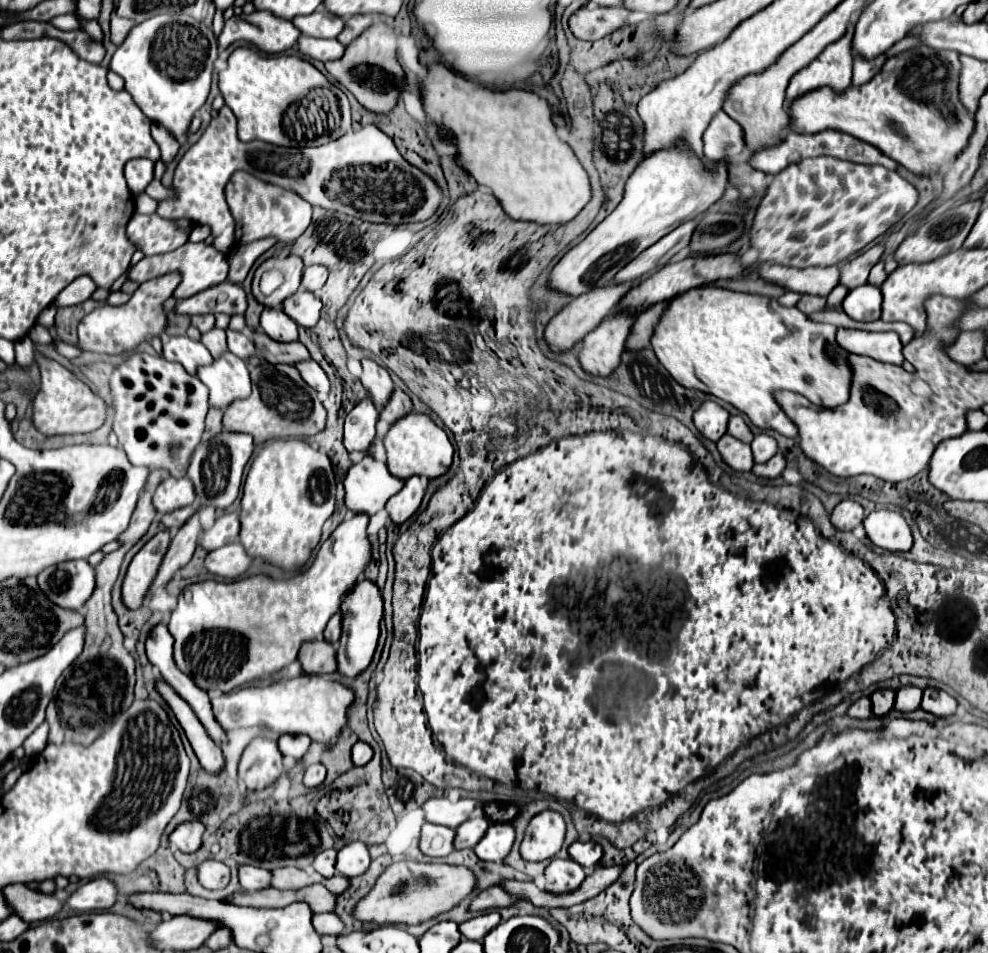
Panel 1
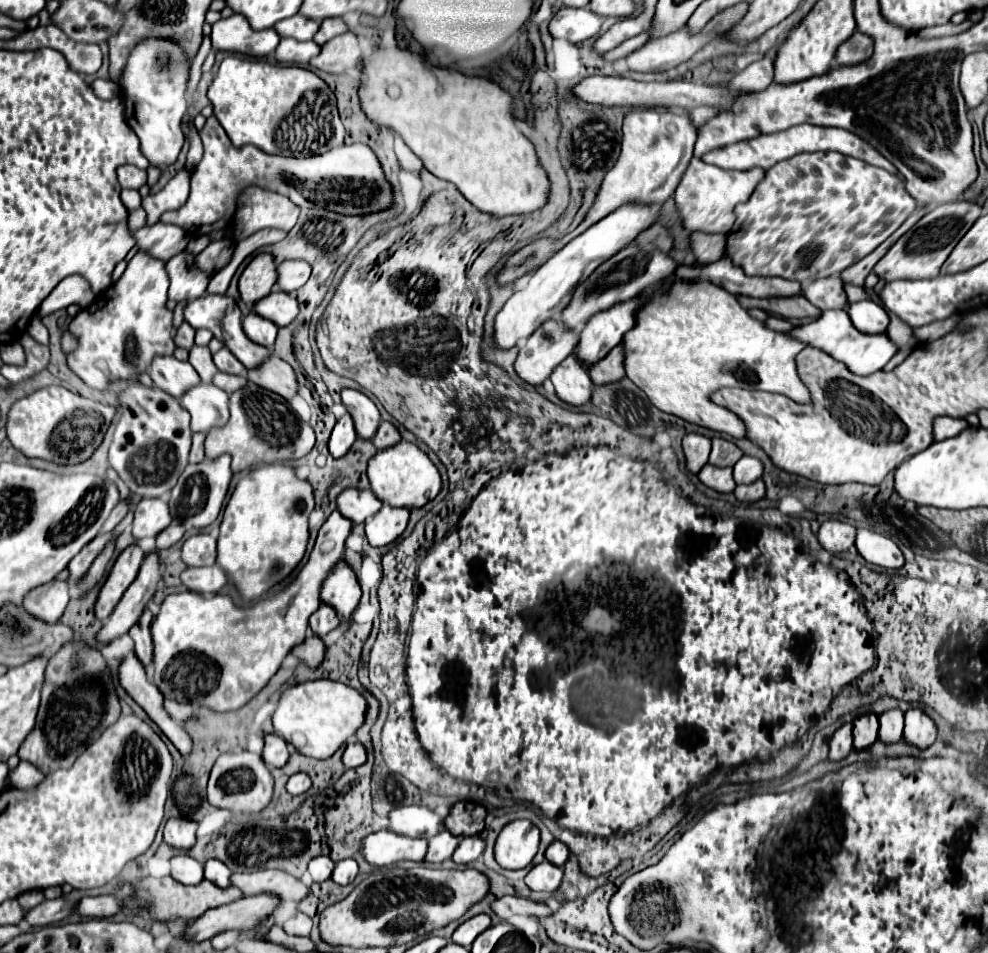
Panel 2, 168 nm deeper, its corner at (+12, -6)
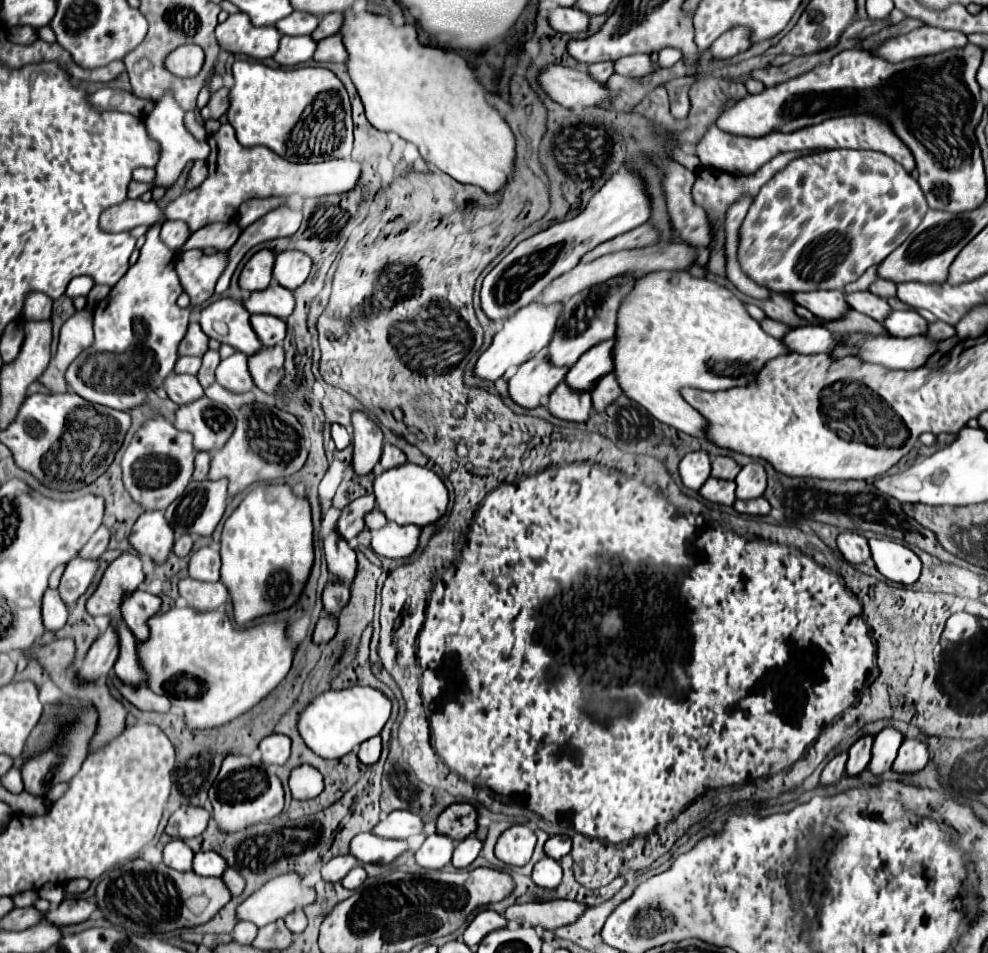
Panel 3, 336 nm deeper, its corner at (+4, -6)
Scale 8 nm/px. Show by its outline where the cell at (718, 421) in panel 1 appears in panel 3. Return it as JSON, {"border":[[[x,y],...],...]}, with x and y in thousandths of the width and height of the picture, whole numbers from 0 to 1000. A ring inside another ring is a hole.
{"border":[[[702,473],[696,475],[690,484],[688,484],[688,503],[692,507],[692,511],[706,515],[713,505],[719,501],[719,482],[713,473]]]}

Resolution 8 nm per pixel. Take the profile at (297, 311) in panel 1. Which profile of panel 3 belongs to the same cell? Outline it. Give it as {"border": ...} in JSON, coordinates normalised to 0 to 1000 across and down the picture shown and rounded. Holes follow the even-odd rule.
{"border":[[[275,295],[275,299],[269,301],[269,305],[253,307],[253,312],[245,316],[245,320],[253,328],[269,328],[289,335],[298,326],[298,310],[289,301]]]}

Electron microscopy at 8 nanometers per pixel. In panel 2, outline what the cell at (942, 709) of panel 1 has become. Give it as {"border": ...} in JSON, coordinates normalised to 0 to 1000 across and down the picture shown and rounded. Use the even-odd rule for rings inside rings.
{"border":[[[919,744],[917,746],[917,763],[915,763],[915,775],[923,782],[929,782],[931,786],[937,786],[947,778],[949,763],[947,759],[931,744]]]}

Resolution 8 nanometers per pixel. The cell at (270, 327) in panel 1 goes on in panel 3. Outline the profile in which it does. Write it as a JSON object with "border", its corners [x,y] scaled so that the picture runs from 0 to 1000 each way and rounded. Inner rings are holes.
{"border":[[[255,331],[253,339],[255,339],[261,356],[269,364],[281,362],[289,354],[289,339],[277,331]]]}

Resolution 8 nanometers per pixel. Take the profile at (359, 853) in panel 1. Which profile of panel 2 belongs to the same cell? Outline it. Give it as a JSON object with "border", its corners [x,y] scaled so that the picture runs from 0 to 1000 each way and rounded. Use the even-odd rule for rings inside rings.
{"border":[[[346,901],[338,910],[336,924],[340,924],[342,929],[352,929],[358,924],[360,918],[362,918],[362,906],[358,901]]]}

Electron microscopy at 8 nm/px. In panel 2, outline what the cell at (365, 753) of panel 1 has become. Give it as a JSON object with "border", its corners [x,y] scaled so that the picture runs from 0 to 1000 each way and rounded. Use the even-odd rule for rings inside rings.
{"border":[[[354,778],[350,782],[350,788],[346,792],[346,801],[350,807],[356,807],[356,805],[362,805],[370,799],[370,786],[362,780],[362,778]]]}

